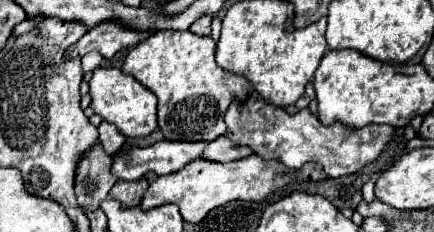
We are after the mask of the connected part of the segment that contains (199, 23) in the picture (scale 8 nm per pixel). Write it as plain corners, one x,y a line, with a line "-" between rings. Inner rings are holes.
202,16
202,18
198,18
198,20
190,26
190,32
198,34
198,36
208,36
208,34
210,34
210,22
212,22
212,18

